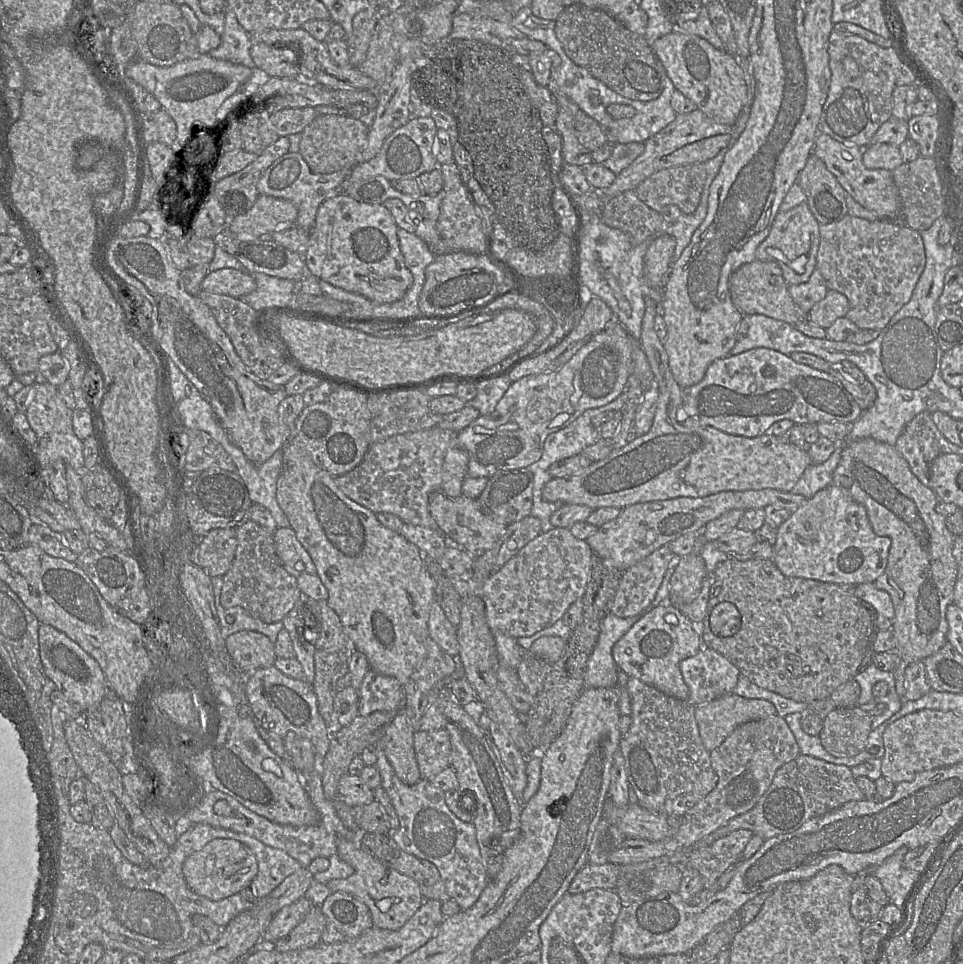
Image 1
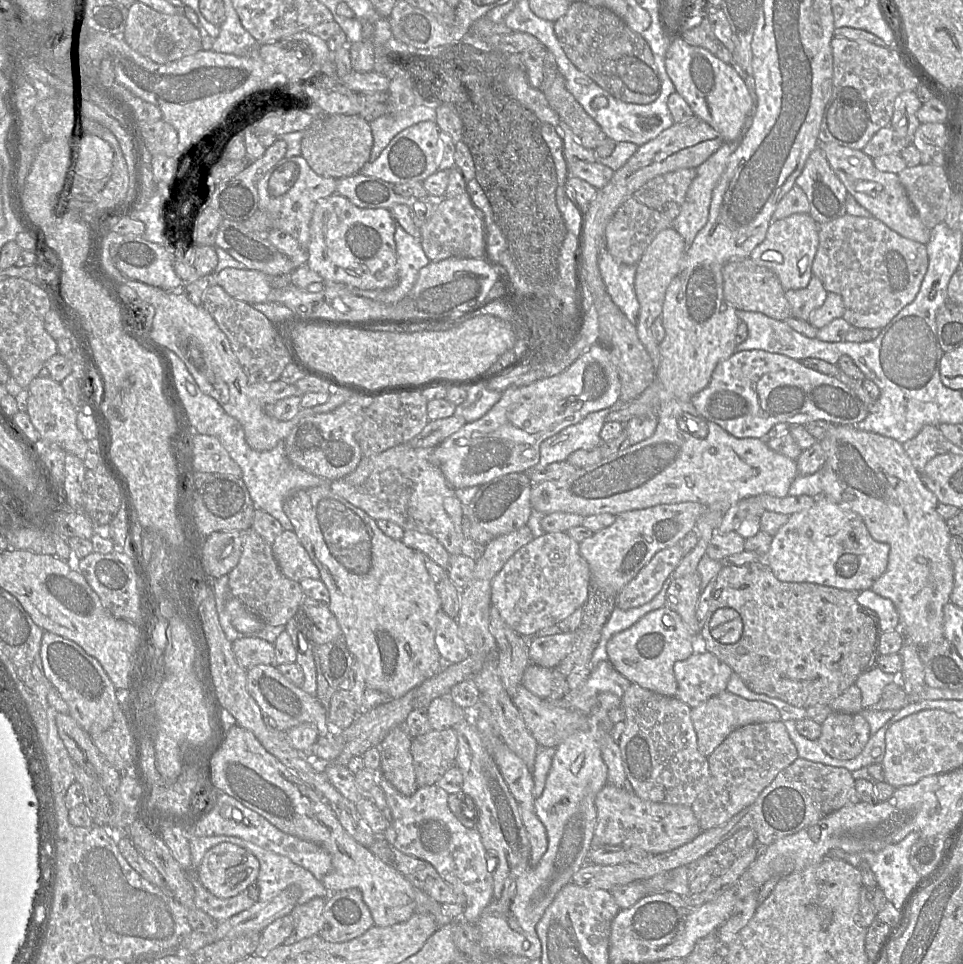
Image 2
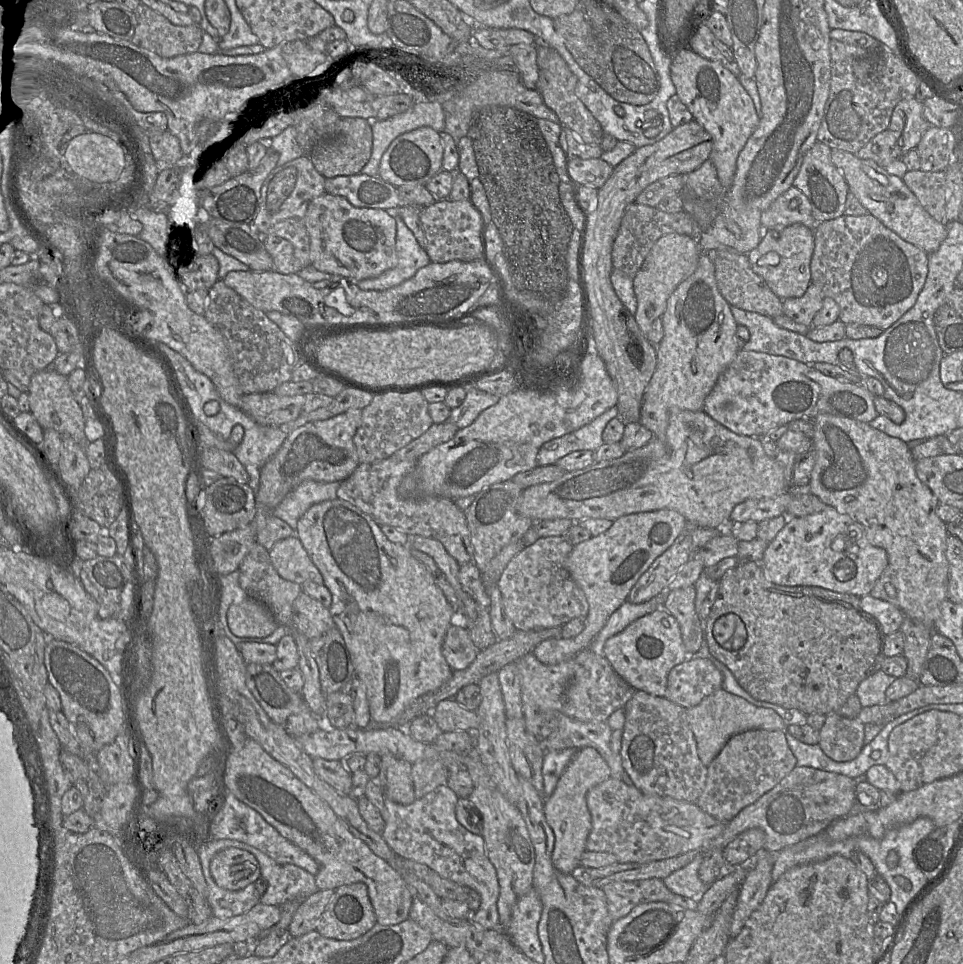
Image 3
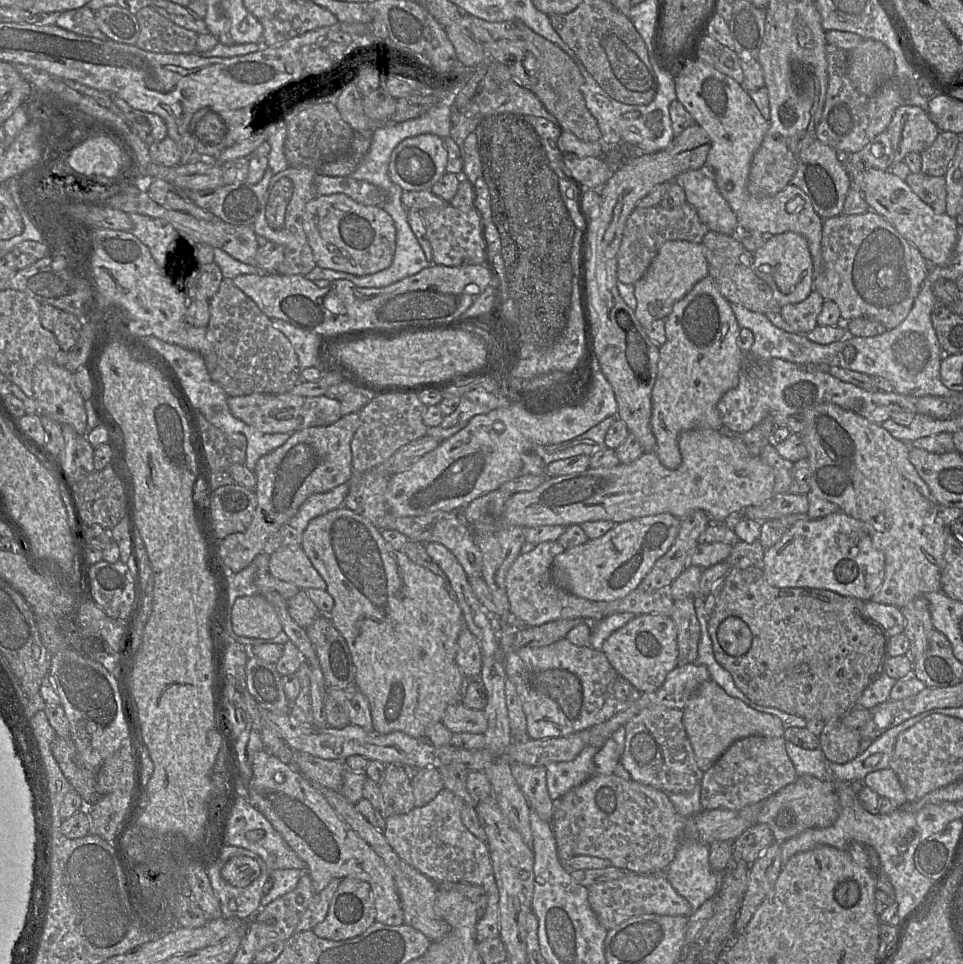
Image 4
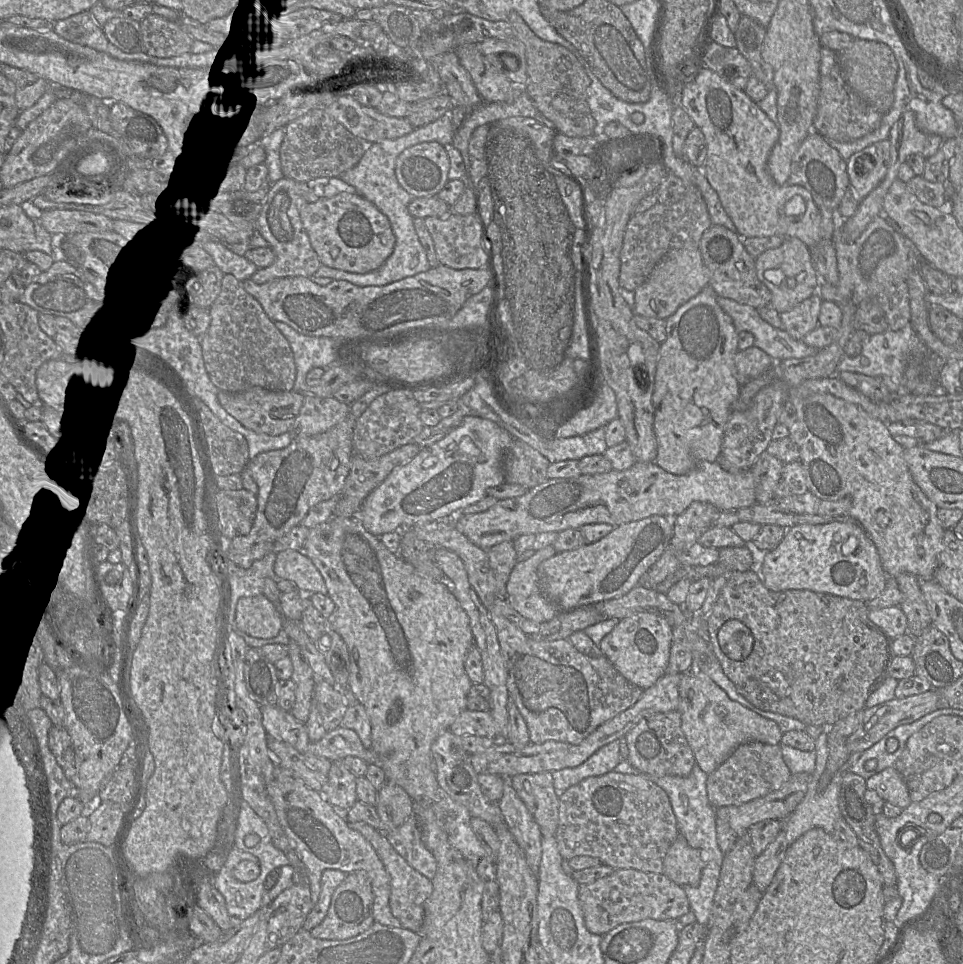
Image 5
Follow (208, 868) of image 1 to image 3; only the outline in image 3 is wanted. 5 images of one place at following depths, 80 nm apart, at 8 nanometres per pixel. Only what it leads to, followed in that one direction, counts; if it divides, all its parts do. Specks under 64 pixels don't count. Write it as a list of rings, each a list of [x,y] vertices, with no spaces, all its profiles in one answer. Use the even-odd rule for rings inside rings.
[[[234,847],[215,854],[210,862],[210,872],[219,887],[230,891],[244,889],[261,876],[255,856],[246,850]]]

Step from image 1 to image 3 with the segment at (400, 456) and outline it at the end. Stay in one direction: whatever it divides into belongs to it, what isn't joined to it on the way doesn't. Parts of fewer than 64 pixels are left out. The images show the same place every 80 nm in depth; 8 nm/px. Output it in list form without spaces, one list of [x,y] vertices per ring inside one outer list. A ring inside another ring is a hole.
[[[394,457],[374,463],[360,463],[356,470],[337,489],[337,498],[347,501],[370,515],[375,522],[389,525],[408,536],[419,535],[438,540],[459,565],[473,562],[473,547],[464,511],[450,498],[427,496],[404,499],[398,494],[403,478],[412,473],[417,461],[400,461]]]

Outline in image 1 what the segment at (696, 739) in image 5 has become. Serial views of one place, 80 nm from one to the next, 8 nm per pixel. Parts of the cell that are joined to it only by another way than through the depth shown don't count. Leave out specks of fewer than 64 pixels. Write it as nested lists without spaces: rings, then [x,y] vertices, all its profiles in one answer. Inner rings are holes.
[[[730,693],[709,703],[695,706],[699,734],[711,752],[739,725],[776,715],[775,706],[764,699],[750,699]]]

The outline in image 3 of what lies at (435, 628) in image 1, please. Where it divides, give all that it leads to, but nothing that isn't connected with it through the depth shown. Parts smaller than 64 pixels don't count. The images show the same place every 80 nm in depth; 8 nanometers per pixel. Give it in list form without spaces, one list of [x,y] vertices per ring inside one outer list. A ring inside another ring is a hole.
[[[451,624],[445,634],[442,653],[453,671],[466,669],[480,650],[473,643],[466,628]]]

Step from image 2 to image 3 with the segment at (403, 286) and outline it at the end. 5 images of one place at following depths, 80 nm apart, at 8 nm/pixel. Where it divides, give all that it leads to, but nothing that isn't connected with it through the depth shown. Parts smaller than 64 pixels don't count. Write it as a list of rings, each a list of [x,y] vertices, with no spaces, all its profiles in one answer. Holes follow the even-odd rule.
[[[398,208],[386,210],[396,222],[396,265],[375,278],[353,281],[363,291],[383,291],[412,278],[431,261],[413,233],[398,214]]]

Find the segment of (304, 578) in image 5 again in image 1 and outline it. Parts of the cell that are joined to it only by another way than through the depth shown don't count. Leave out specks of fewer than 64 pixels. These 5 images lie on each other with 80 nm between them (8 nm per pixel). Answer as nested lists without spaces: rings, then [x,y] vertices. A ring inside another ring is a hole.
[[[279,527],[273,534],[276,554],[283,568],[293,577],[316,575],[316,567],[291,527]]]

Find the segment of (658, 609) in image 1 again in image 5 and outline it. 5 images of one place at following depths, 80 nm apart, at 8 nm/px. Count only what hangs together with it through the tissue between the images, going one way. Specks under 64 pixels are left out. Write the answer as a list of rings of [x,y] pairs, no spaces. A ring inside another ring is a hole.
[[[639,613],[619,620],[598,647],[624,678],[645,690],[665,674],[672,636],[673,627],[664,618],[653,613]]]

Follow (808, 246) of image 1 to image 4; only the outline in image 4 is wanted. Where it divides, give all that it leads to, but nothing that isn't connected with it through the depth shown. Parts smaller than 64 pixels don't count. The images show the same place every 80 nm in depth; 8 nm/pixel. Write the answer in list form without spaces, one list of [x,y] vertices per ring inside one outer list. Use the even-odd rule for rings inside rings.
[[[796,232],[767,237],[765,244],[753,253],[755,274],[769,285],[778,307],[804,301],[814,289],[814,266],[806,239]]]

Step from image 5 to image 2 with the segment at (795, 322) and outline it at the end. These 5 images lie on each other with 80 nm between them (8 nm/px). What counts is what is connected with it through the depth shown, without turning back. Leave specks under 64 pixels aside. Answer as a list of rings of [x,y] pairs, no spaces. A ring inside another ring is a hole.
[[[814,275],[811,277],[807,287],[785,291],[792,317],[809,321],[811,312],[823,305],[827,293],[820,279]]]

